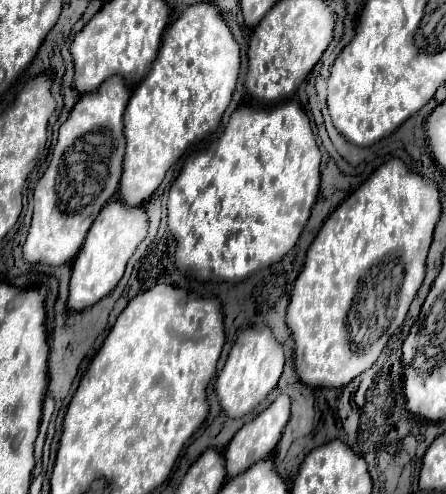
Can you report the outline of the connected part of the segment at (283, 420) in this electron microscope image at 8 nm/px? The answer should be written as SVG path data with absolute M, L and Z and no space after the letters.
M279 395L265 411L261 411L253 421L245 423L237 433L235 437L231 439L231 443L227 445L225 449L225 467L229 471L229 477L235 477L239 475L241 471L249 469L253 463L257 463L259 459L265 459L273 453L273 449L277 447L279 439L281 439L281 433L289 421L289 409L291 409L291 399L289 395Z

